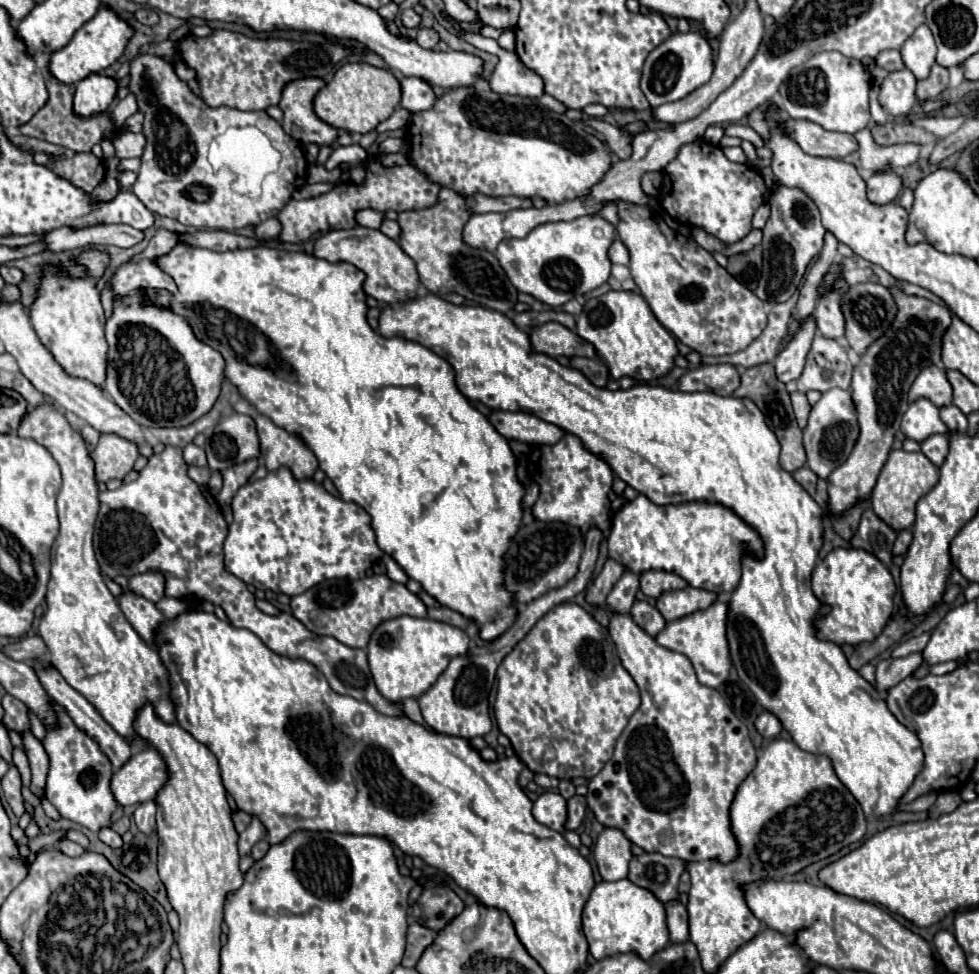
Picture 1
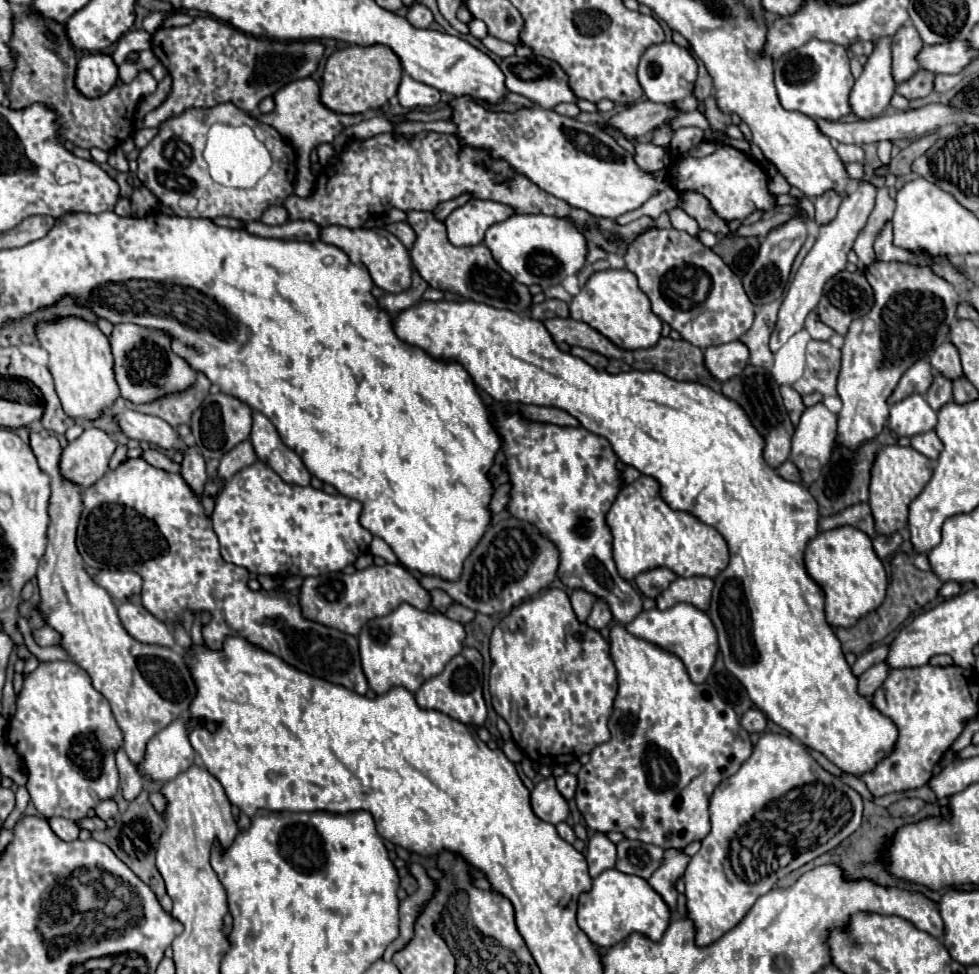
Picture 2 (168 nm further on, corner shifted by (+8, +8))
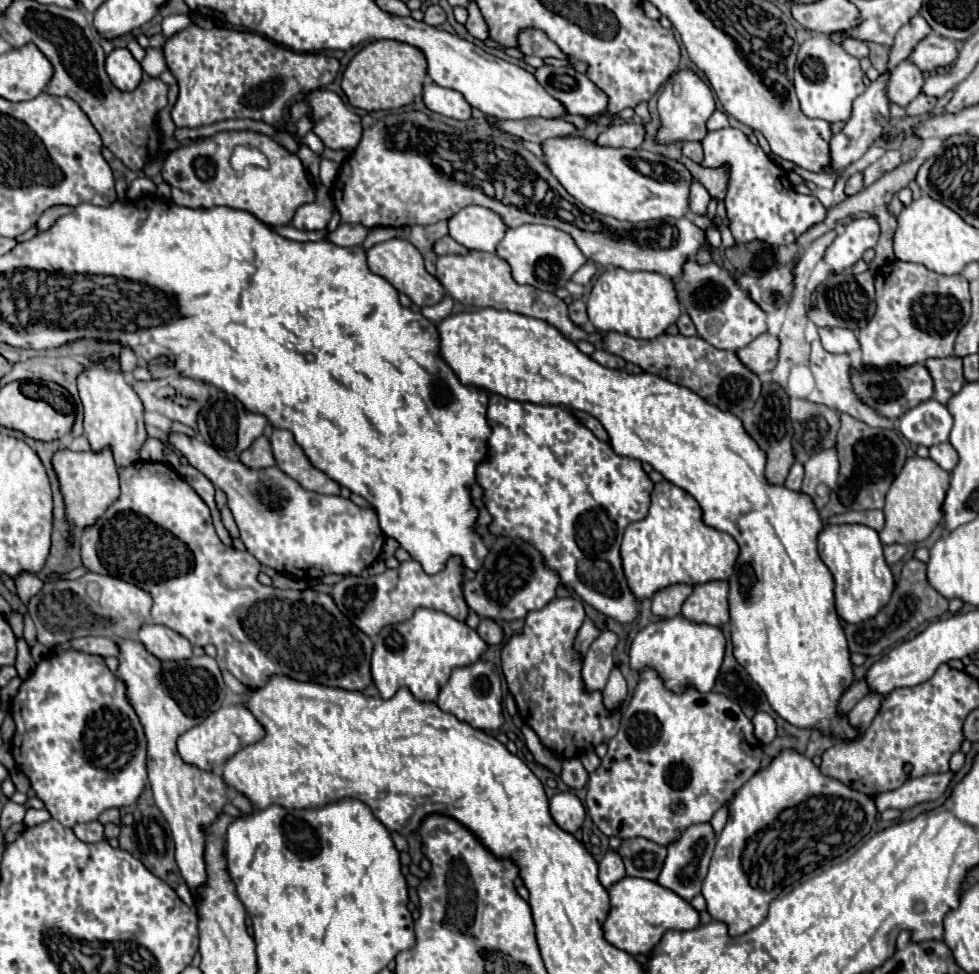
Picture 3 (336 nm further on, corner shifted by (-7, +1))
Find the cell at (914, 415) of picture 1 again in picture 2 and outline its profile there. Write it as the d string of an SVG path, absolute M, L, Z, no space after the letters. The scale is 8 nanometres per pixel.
M911 394L891 406L889 426L899 436L915 436L929 432L937 426L937 414L921 394Z

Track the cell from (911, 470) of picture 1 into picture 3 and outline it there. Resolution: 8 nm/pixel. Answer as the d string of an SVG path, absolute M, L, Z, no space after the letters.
M922 457L908 459L886 495L886 505L884 505L886 525L880 531L880 541L884 545L892 543L910 545L924 541L944 517L942 505L948 487L950 487L950 473L940 469L932 459L922 459Z

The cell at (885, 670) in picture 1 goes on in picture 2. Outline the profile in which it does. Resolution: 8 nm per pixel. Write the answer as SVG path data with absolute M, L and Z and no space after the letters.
M879 662L875 666L871 666L867 672L863 672L859 676L859 694L869 698L875 694L875 690L885 682L885 678L889 676L891 668L885 662Z

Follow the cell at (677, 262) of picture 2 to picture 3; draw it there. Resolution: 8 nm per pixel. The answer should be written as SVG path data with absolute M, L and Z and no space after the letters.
M690 259L684 265L682 281L684 287L678 291L682 309L692 317L698 335L714 347L738 351L758 335L766 333L766 313L746 295L746 291L742 291L730 267L720 267L716 263L698 265Z

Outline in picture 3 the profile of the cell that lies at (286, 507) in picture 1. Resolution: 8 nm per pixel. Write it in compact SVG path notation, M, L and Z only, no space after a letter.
M170 433L168 441L174 449L182 451L188 463L202 471L214 487L226 493L228 507L240 529L240 539L262 565L294 579L318 579L330 573L358 575L380 555L384 533L372 509L358 507L338 495L306 491L278 467L250 469L240 461L224 459L214 447L200 439Z

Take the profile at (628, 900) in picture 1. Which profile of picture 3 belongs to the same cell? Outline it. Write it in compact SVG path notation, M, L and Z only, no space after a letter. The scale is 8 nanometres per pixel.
M624 877L614 883L610 889L610 915L604 923L606 939L618 949L630 955L650 955L650 951L660 943L662 935L668 929L694 929L700 927L698 911L674 891L660 887L656 881Z

